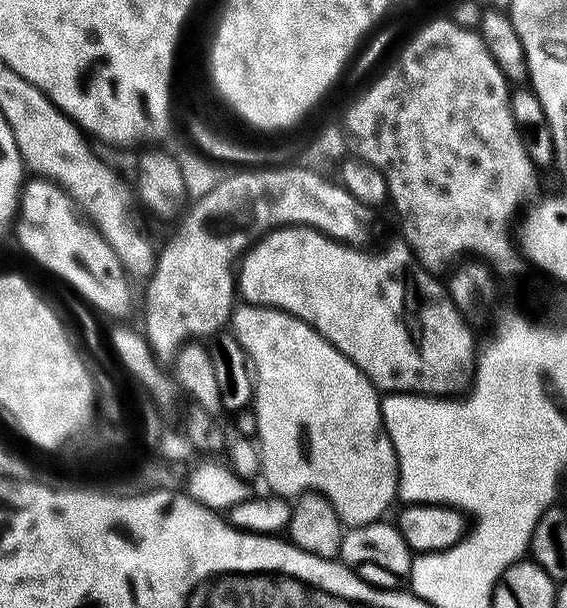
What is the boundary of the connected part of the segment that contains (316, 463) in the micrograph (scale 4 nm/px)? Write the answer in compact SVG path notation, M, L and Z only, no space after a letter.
M244 303L236 307L231 313L229 321L230 331L238 338L239 345L247 355L250 367L253 369L253 409L257 420L257 443L259 446L259 462L261 476L267 479L276 497L295 498L302 492L319 492L339 516L343 526L347 528L360 528L366 524L373 524L384 519L387 507L396 503L398 497L398 456L395 453L393 442L383 425L383 405L380 393L369 377L362 372L347 356L341 355L335 347L314 328L310 328L304 320L299 320L287 312L280 312L278 308L264 308L258 304Z

